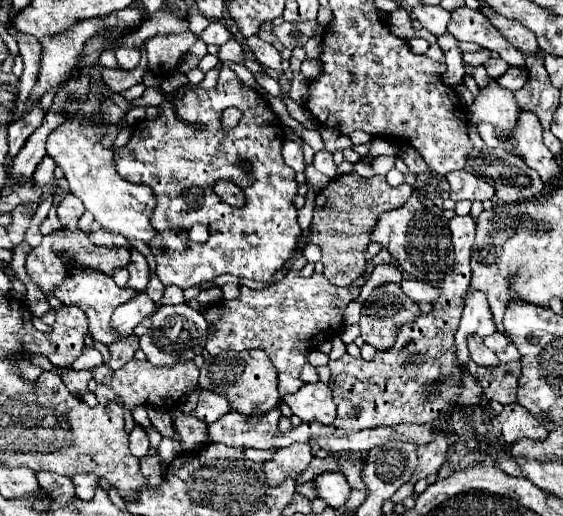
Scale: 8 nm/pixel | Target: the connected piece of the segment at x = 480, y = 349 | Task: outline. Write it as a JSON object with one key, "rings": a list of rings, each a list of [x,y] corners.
{"rings":[[[470,335],[470,339],[468,339],[468,351],[470,351],[470,357],[474,359],[476,365],[490,367],[494,363],[500,363],[498,357],[482,343],[482,337],[478,337],[478,335]]]}

